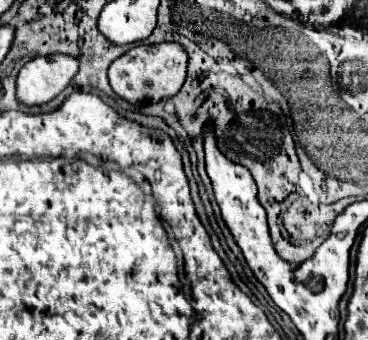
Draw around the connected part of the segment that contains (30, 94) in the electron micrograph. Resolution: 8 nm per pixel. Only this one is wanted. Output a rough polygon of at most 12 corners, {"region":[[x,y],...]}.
{"region":[[66,54],[36,56],[16,78],[26,106],[54,100],[78,72]]}

